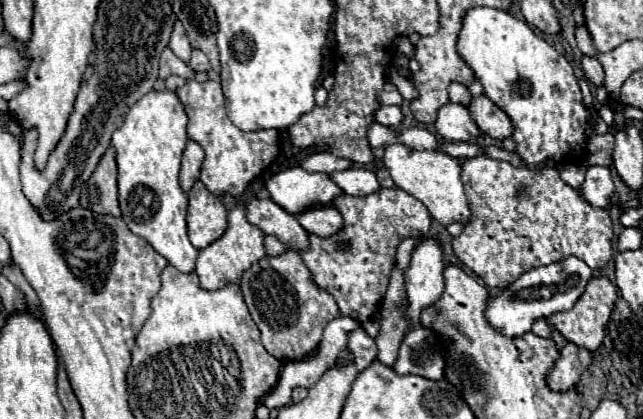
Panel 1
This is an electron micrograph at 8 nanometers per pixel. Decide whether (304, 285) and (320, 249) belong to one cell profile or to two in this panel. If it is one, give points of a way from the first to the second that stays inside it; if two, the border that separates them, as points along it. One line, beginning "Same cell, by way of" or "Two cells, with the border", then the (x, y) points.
Two cells, with the border (299, 252), (303, 263), (311, 271), (313, 281), (321, 289), (333, 295), (336, 302), (338, 302), (342, 316)

